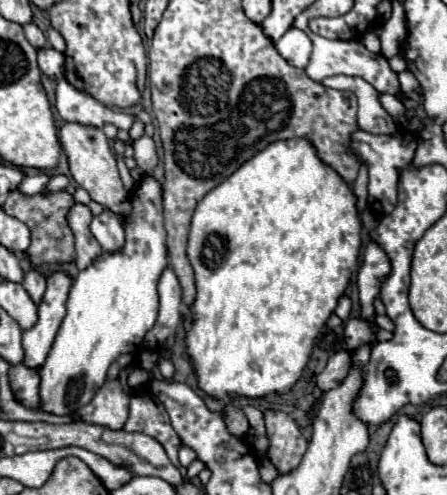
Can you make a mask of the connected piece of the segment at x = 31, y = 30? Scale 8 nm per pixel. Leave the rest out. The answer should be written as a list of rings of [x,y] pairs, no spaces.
[[[26,23],[26,25],[22,25],[22,29],[24,29],[26,39],[30,41],[32,47],[36,47],[36,49],[46,47],[46,37],[44,37],[44,33],[34,23]]]

